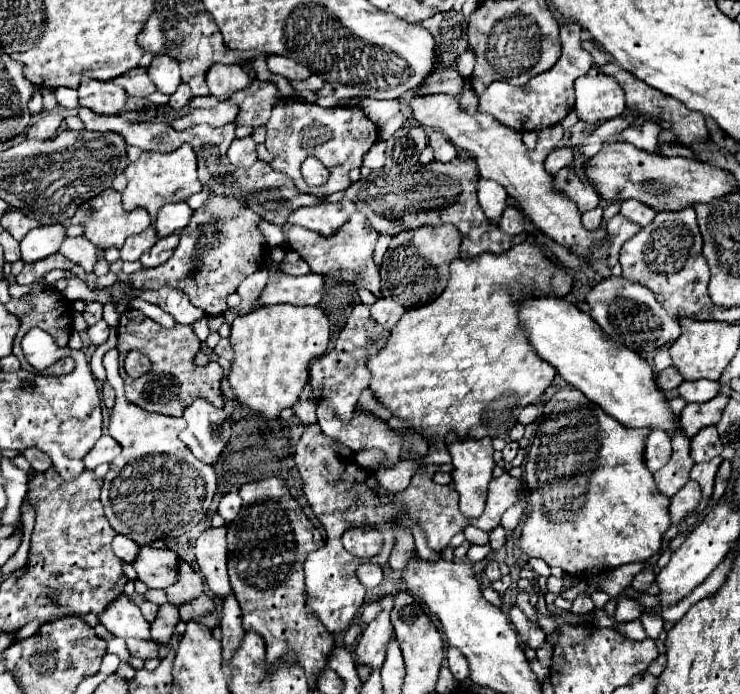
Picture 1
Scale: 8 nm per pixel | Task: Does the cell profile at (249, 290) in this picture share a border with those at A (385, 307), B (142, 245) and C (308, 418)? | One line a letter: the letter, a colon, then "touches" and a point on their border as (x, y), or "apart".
A: apart
B: apart
C: apart

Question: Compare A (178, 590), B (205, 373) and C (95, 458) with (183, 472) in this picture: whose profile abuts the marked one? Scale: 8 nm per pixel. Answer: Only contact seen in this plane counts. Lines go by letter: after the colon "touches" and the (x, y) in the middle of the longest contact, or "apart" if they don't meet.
A: apart
B: touches (137, 404)
C: touches (117, 442)

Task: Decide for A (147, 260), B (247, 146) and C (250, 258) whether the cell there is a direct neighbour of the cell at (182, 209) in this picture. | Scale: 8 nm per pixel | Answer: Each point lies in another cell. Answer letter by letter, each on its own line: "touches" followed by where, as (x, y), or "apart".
A: touches (168, 235)
B: apart
C: touches (189, 222)

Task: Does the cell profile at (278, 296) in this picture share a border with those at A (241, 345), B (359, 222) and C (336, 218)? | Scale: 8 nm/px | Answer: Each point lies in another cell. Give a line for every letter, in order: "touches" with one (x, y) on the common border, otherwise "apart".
A: touches (289, 304)
B: touches (319, 274)
C: apart

